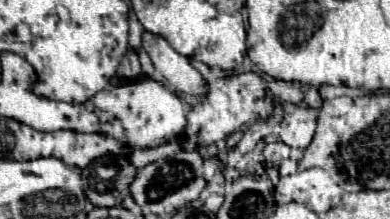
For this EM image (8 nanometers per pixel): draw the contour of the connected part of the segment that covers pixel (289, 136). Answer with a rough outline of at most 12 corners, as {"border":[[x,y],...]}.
{"border":[[284,105],[276,137],[292,149],[310,145],[316,115]]}

